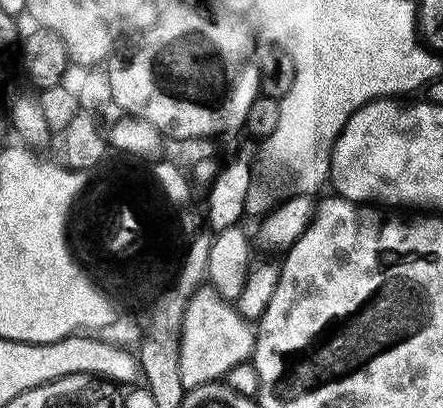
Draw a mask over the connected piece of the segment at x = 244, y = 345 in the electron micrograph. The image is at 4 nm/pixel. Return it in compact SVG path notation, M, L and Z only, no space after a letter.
M201 286L187 301L186 312L183 315L183 353L179 362L183 365L183 383L187 386L219 382L239 364L246 364L252 359L255 351L255 332L252 325L239 317L239 313L228 301L215 295L214 288Z

